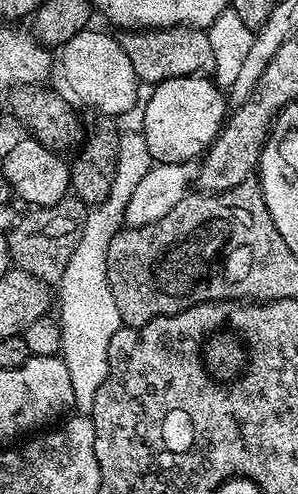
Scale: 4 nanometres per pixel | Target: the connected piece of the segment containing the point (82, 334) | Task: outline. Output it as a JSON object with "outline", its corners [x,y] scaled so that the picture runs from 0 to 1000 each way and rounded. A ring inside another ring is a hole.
{"outline":[[[473,265],[426,267],[396,279],[386,362],[372,366],[352,405],[289,425],[265,496],[252,496],[252,512],[238,512],[238,528],[225,528],[225,545],[211,545],[211,561],[198,575],[205,587],[198,719],[218,729],[225,753],[238,759],[238,781],[248,789],[242,822],[272,836],[312,830],[319,796],[332,791],[332,779],[346,779],[366,753],[359,698],[372,698],[372,682],[413,658],[399,626],[386,619],[386,601],[372,601],[372,577],[359,569],[359,504],[369,488],[393,478],[393,470],[409,466],[419,417],[426,407],[440,407],[453,374],[466,374],[466,366],[517,330]]]}

